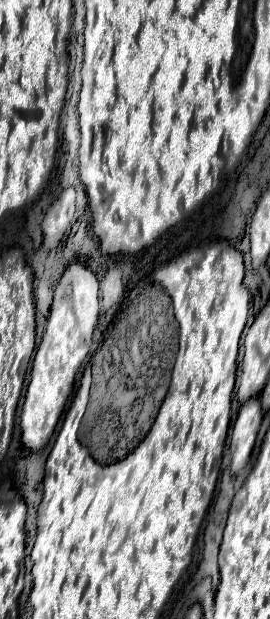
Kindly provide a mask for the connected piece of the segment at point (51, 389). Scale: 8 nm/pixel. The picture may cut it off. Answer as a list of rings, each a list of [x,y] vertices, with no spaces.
[[[70,263],[60,283],[56,285],[54,303],[48,315],[42,343],[34,357],[30,385],[22,407],[22,421],[20,421],[22,443],[28,449],[40,451],[54,435],[56,423],[74,389],[76,373],[90,353],[96,321],[98,321],[98,279],[86,265]]]

